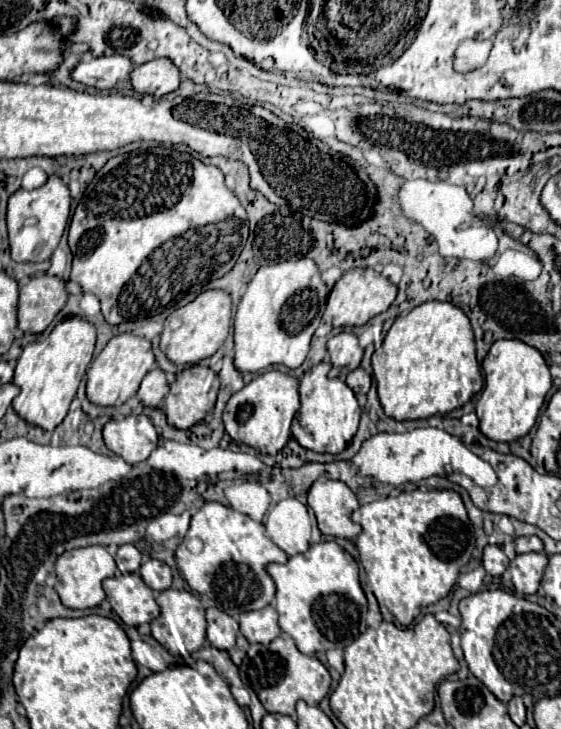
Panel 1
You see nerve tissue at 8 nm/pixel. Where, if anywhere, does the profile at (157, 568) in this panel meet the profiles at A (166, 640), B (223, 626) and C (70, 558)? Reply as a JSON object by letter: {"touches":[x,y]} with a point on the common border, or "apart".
{"A":{"touches":[164,589]},"B":"apart","C":"apart"}

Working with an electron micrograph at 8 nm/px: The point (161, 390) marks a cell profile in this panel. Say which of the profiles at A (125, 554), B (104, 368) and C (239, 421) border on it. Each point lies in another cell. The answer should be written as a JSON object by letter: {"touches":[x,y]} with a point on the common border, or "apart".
{"A":"apart","B":{"touches":[142,379]},"C":"apart"}

